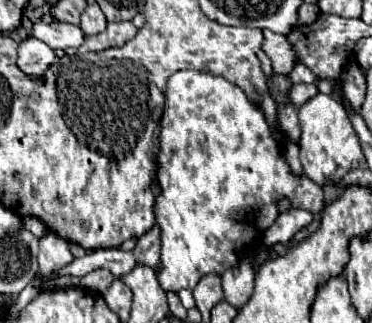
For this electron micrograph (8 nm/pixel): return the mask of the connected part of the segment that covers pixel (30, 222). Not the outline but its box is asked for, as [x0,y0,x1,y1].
[24,217,48,237]

